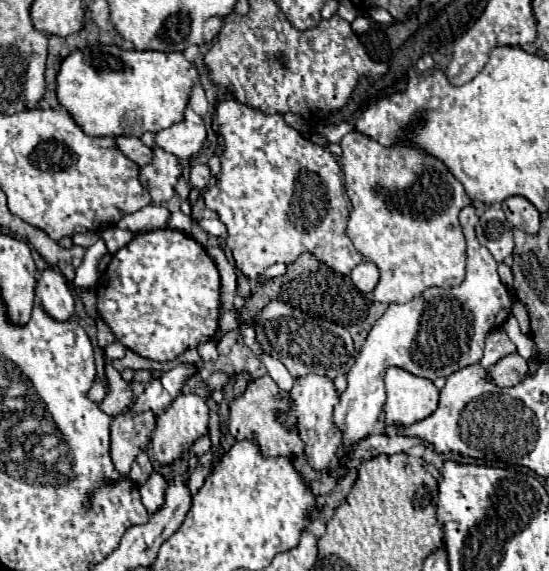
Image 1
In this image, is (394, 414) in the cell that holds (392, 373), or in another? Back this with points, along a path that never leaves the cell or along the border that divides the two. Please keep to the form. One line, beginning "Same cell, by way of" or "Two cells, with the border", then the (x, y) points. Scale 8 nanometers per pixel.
Same cell, by way of (391, 394)

